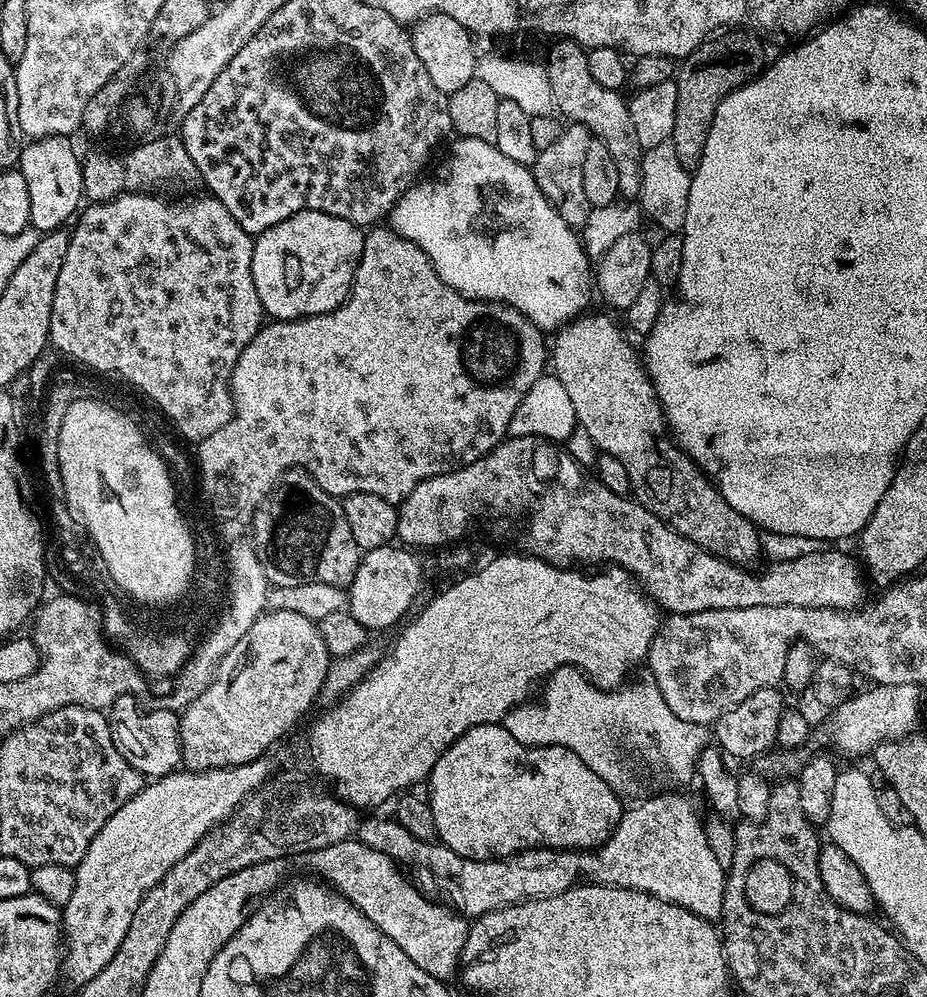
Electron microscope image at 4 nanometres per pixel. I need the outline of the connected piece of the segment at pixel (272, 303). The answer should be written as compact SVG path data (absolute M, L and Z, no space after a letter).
M325 212L294 214L255 237L252 277L265 313L280 322L332 312L348 299L365 233L357 225Z

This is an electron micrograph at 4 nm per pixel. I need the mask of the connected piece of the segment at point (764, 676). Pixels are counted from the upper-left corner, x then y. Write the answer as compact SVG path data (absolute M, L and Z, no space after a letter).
M782 604L780 606L750 606L742 608L731 608L730 610L712 610L712 611L698 611L689 613L671 613L667 615L663 622L659 625L655 637L648 648L646 657L646 665L650 668L650 678L654 684L659 688L659 692L663 696L670 710L678 715L683 721L690 722L691 724L702 724L705 726L715 723L719 719L721 713L731 708L738 701L744 701L756 689L775 687L783 681L783 676L786 666L786 656L792 644L799 641L808 643L813 646L814 650L821 656L826 656L828 659L838 662L841 667L850 668L850 638L852 632L848 632L848 619L850 613L841 609L832 609L824 607L800 607L790 606L789 604Z

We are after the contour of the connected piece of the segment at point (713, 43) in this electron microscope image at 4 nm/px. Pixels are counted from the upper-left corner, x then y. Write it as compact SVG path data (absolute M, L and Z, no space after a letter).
M728 30L705 40L697 46L696 51L683 57L681 64L684 65L679 65L674 76L678 106L674 114L674 130L670 142L674 150L678 150L678 162L682 162L684 168L694 170L700 165L702 150L706 146L706 138L710 134L710 126L718 106L730 93L749 80L756 79L764 71L764 48L756 36L759 35L748 30Z

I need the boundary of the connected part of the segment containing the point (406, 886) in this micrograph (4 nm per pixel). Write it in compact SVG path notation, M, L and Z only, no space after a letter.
M358 838L339 840L334 842L333 846L336 848L336 881L332 883L331 887L341 896L347 897L362 914L366 914L366 918L370 918L370 922L374 922L374 926L378 926L378 930L382 930L382 934L389 936L403 950L406 958L410 958L410 962L414 962L419 968L426 970L426 974L430 974L436 980L451 981L451 976L455 972L457 975L462 964L464 943L470 927L469 921L459 911L453 910L451 907L443 908L442 905L427 900L400 873L401 865L397 861L391 860L386 853L366 846Z

